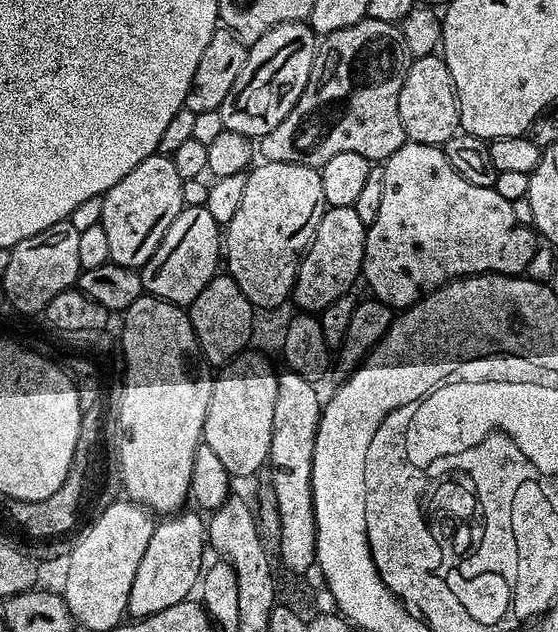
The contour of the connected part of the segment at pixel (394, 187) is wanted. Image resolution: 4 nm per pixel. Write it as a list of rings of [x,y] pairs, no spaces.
[[[404,143],[400,146],[400,150],[396,150],[396,154],[392,154],[385,160],[381,165],[381,170],[384,178],[384,191],[380,201],[380,211],[376,214],[376,222],[369,224],[366,229],[361,275],[361,279],[366,280],[367,286],[374,291],[371,292],[373,299],[390,305],[391,309],[405,310],[418,303],[423,296],[430,295],[442,285],[450,283],[451,280],[461,280],[463,276],[479,276],[485,272],[495,272],[501,276],[520,276],[527,271],[534,252],[540,247],[540,240],[535,229],[516,222],[516,213],[512,210],[511,201],[508,198],[500,198],[500,194],[496,194],[494,187],[472,186],[468,178],[460,178],[460,174],[456,174],[452,162],[448,162],[445,151],[441,147],[433,144]]]

